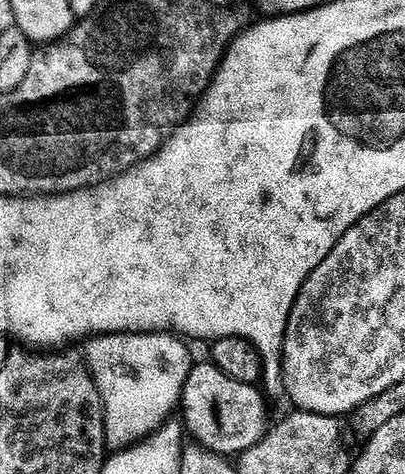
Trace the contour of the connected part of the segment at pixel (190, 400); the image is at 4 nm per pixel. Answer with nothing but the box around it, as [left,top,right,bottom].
[180,361,268,457]

